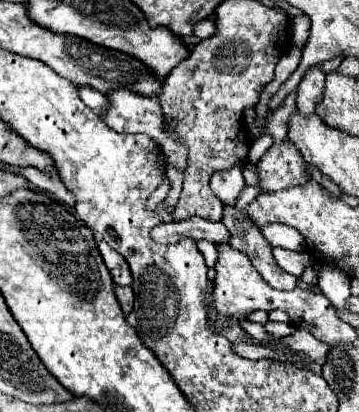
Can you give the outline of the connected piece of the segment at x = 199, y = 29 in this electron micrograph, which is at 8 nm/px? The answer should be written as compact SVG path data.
M210 18L196 24L196 36L198 36L198 38L210 38L210 36L214 36L214 34L216 34L216 24L214 24Z

